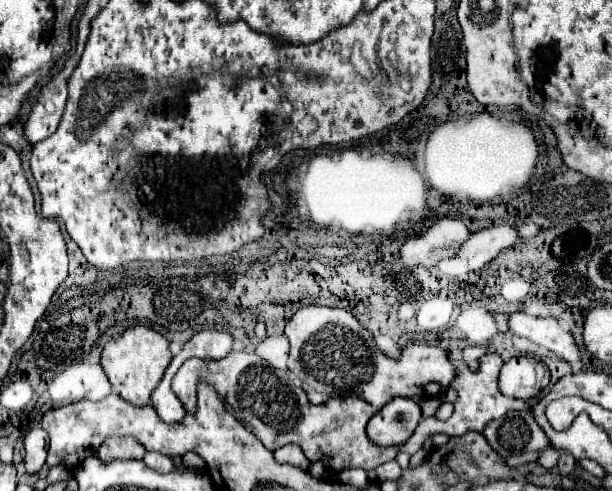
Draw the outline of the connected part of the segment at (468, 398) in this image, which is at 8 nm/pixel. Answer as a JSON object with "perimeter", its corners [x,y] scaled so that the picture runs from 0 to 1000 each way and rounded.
{"perimeter":[[[794,719],[794,723],[788,723],[781,731],[781,752],[778,756],[768,756],[768,747],[755,731],[745,731],[745,727],[735,727],[735,739],[745,752],[745,764],[742,764],[735,788],[745,792],[745,800],[748,800],[745,817],[742,817],[740,845],[732,857],[690,853],[690,862],[683,866],[683,874],[676,878],[676,886],[660,906],[650,910],[647,939],[654,943],[657,955],[667,951],[670,931],[690,910],[693,890],[699,890],[699,882],[729,882],[729,886],[742,890],[742,886],[758,886],[761,878],[791,878],[794,862],[801,862],[804,853],[814,853],[814,849],[827,845],[830,837],[863,837],[863,841],[869,841],[869,833],[853,813],[837,813],[837,809],[827,809],[827,804],[817,800],[817,792],[814,792],[814,756],[824,743],[824,735],[817,731],[814,719]]]}

